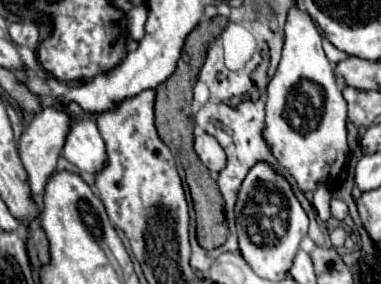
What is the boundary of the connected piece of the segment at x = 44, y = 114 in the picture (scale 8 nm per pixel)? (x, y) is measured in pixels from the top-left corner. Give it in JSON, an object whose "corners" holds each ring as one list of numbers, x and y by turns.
{"corners":[[45,107,43,111,39,111,33,117,33,121,29,125,25,125,23,135,17,143,17,149,19,149,19,157,21,157,27,177,29,177,31,193,43,193,47,177,55,171,67,131,69,131,69,117,63,111,59,111,57,107]]}

